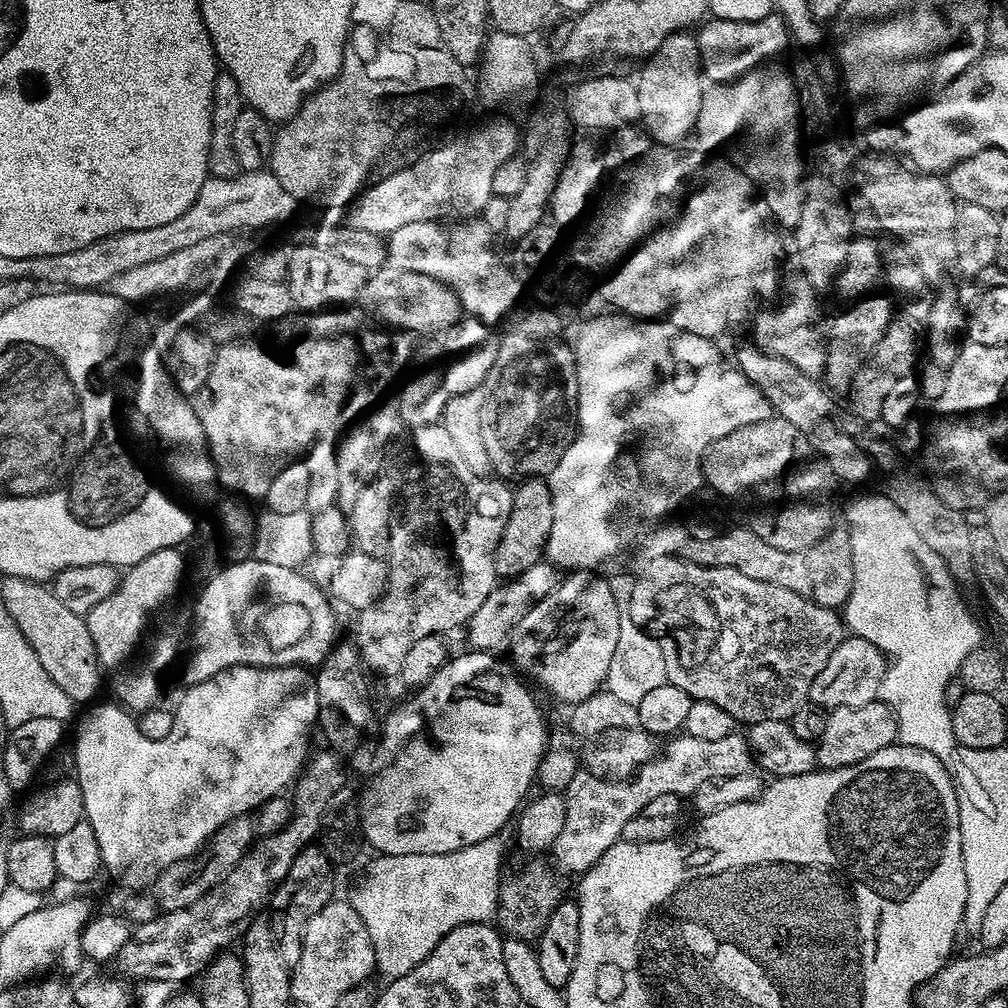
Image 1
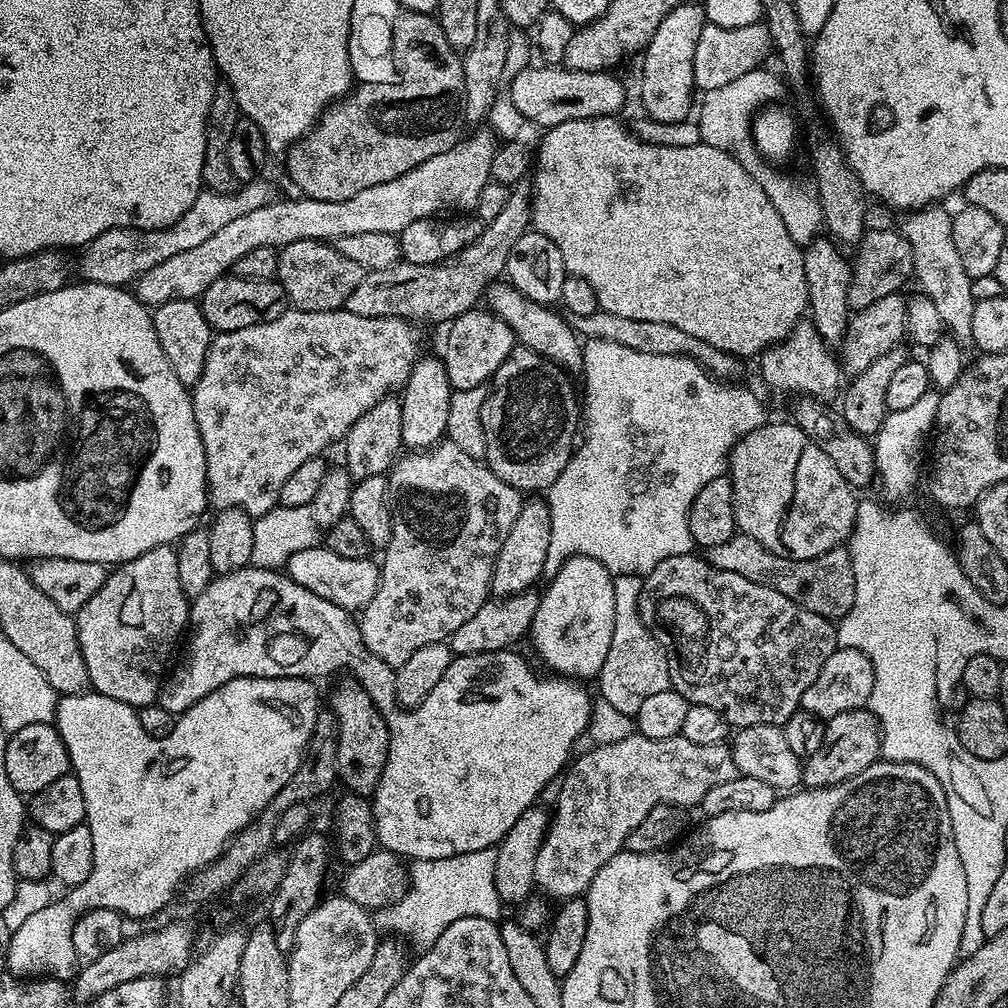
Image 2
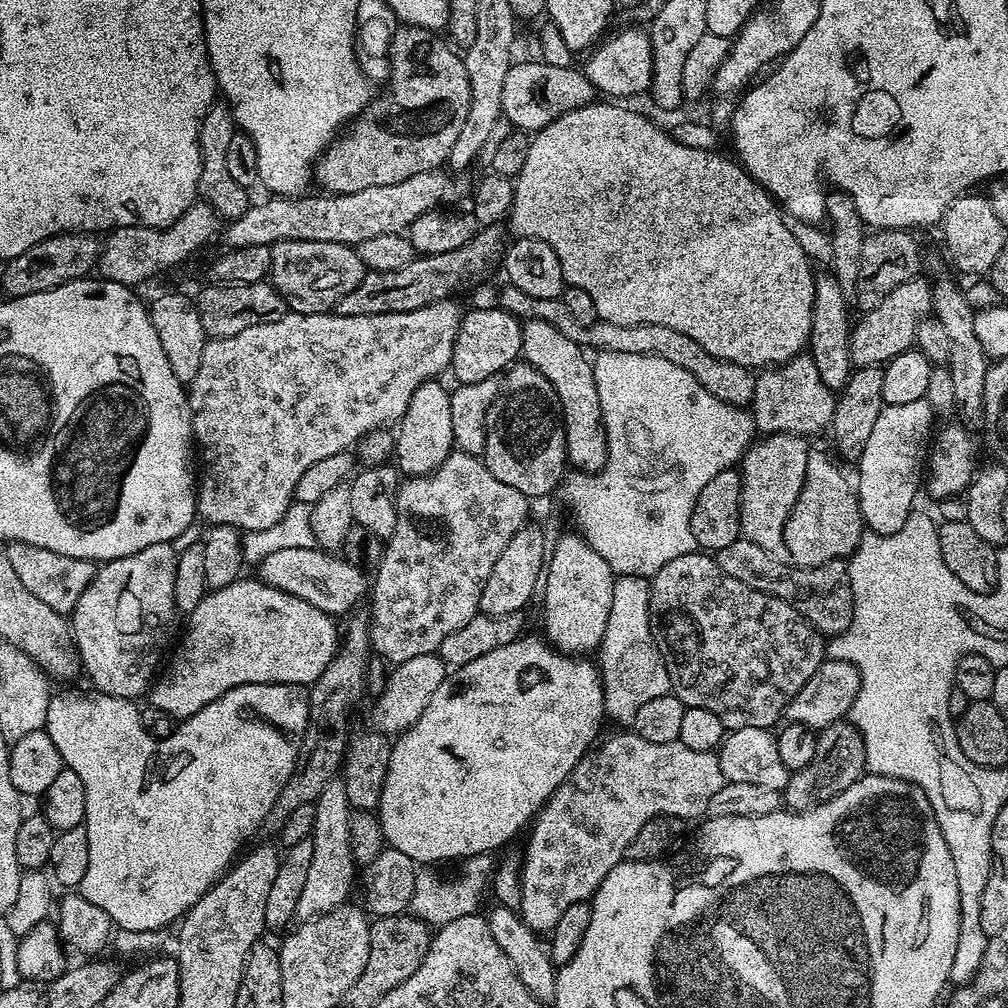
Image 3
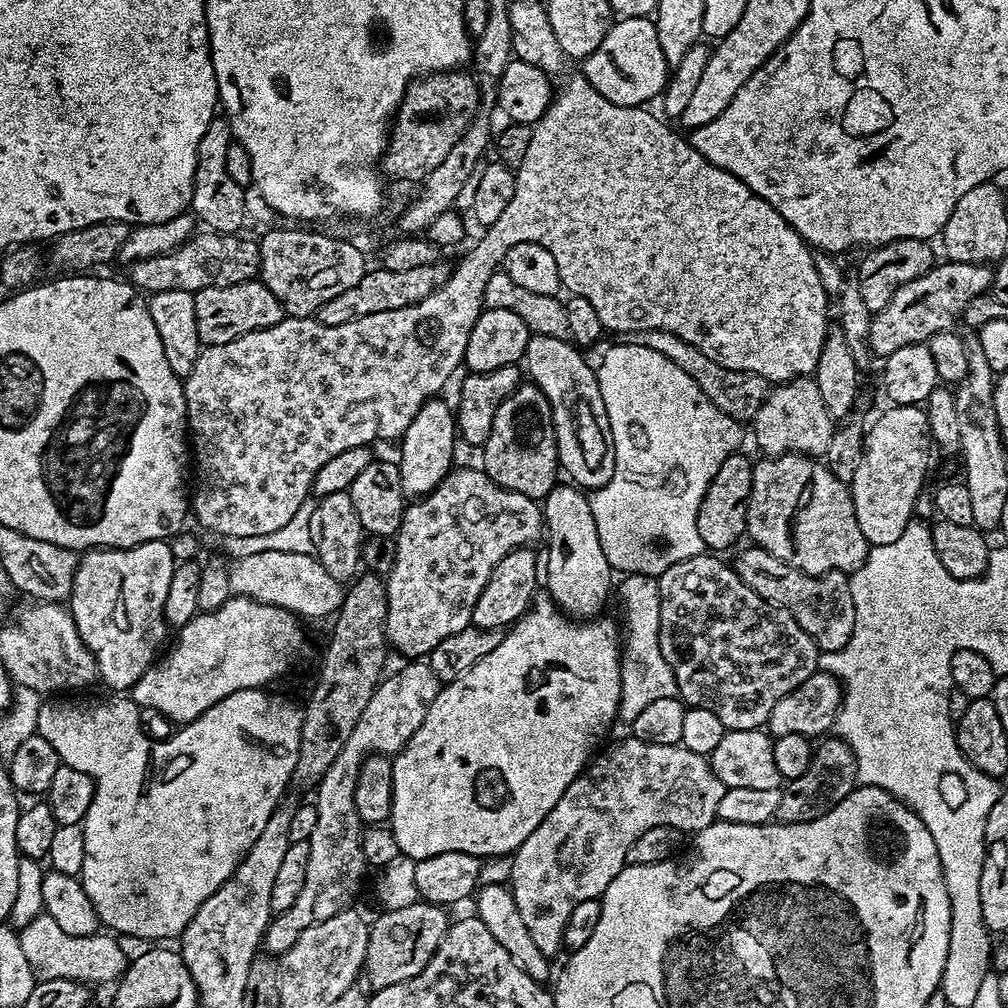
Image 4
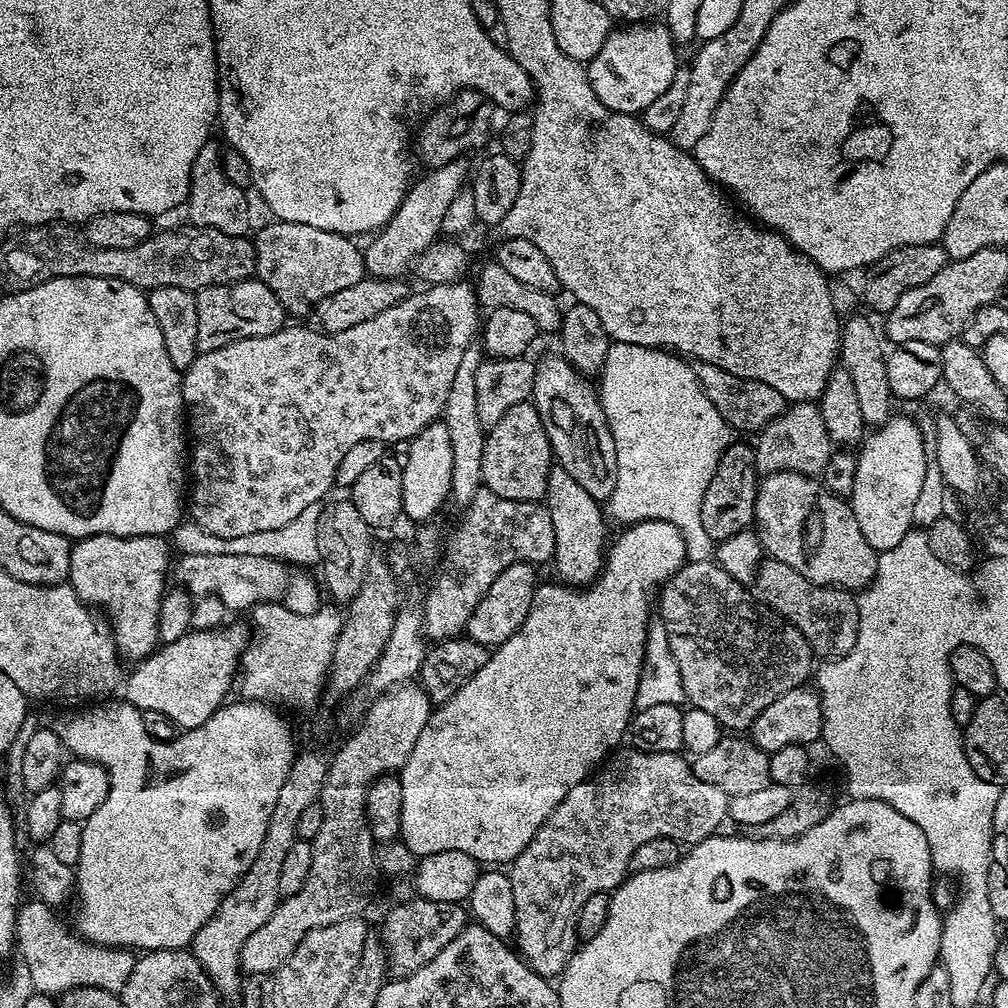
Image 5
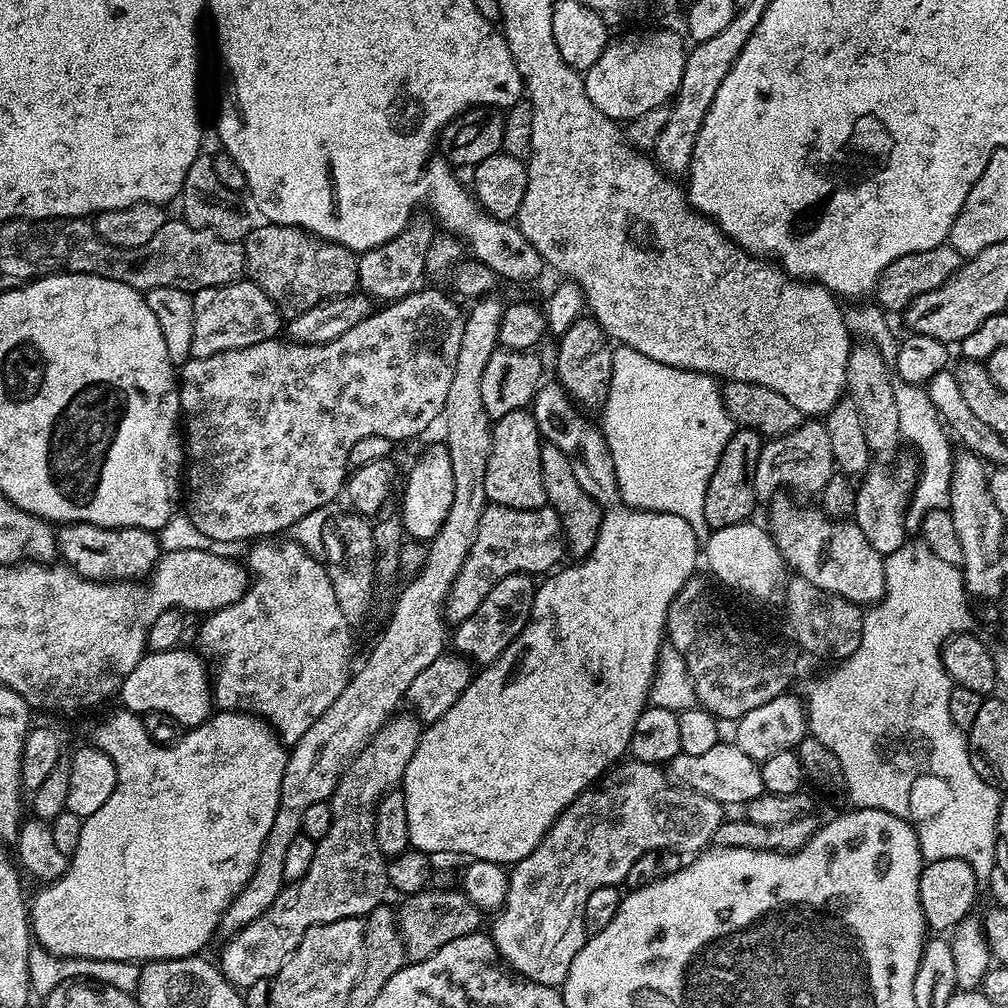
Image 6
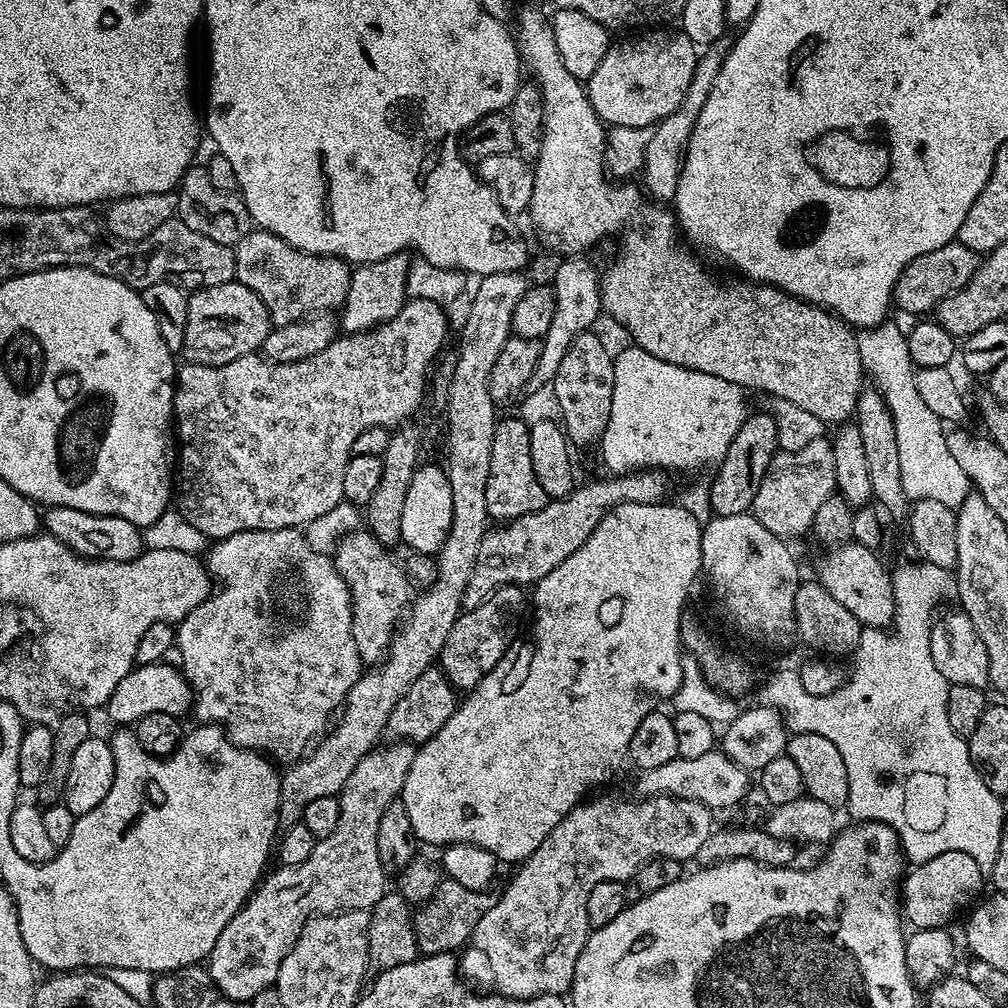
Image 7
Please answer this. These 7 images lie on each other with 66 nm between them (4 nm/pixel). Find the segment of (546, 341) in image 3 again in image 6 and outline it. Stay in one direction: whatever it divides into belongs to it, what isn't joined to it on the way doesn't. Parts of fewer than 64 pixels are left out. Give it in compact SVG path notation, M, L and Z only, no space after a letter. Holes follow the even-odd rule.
M543 383L536 392L530 411L535 418L540 435L549 443L558 446L571 459L571 473L581 493L588 496L591 503L607 510L619 503L614 458L610 454L610 446L606 442L603 431L588 420L581 409L576 408L572 398L559 383Z

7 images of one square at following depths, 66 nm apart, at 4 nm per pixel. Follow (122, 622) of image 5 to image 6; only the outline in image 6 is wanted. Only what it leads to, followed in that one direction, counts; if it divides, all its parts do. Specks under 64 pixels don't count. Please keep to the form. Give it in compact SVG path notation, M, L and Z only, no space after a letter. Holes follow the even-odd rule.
M61 524L56 528L56 546L63 563L85 580L139 581L147 577L162 555L157 533L144 528L103 528L93 524Z

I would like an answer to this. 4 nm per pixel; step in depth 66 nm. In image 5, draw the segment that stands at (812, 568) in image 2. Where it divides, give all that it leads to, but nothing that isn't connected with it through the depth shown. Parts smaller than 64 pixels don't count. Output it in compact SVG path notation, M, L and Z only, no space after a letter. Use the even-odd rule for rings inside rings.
M771 558L761 559L760 568L754 577L755 584L759 599L779 616L790 621L808 639L817 657L837 660L854 650L854 642L858 642L860 615L856 596L849 589L815 584L793 567Z

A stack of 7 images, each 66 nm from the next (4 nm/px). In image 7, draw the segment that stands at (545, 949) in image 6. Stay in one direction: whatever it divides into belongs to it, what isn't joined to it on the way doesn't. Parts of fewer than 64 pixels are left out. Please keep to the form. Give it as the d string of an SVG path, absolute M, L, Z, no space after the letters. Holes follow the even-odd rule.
M600 796L576 805L570 814L519 865L512 881L504 888L500 901L485 908L478 926L474 926L470 943L463 949L458 968L469 981L489 984L493 993L525 1000L535 996L564 996L572 987L578 954L588 941L589 926L586 902L590 890L598 882L627 882L648 860L661 856L681 862L691 861L702 842L714 831L713 809L702 802L683 800L677 796L649 796L644 799L623 800L620 796Z

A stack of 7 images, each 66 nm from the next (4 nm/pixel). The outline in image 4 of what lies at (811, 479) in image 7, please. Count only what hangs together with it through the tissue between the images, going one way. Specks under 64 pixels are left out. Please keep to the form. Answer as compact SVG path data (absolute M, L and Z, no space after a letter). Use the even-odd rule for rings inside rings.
M801 378L787 380L784 384L777 384L768 393L767 400L758 408L758 414L750 422L750 432L756 435L756 444L761 448L765 457L785 456L788 452L797 452L799 456L820 458L825 455L830 446L834 431L834 421L826 410L826 402L822 402L822 393L819 392L815 379Z

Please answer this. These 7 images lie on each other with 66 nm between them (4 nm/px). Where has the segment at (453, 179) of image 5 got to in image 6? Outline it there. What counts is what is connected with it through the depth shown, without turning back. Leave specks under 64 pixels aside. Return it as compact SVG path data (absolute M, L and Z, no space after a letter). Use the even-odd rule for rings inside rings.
M413 219L403 232L398 233L390 242L372 248L358 256L358 288L366 296L371 296L376 302L395 302L411 292L417 291L420 279L425 279L424 263L426 250L429 249L434 233L431 219Z

